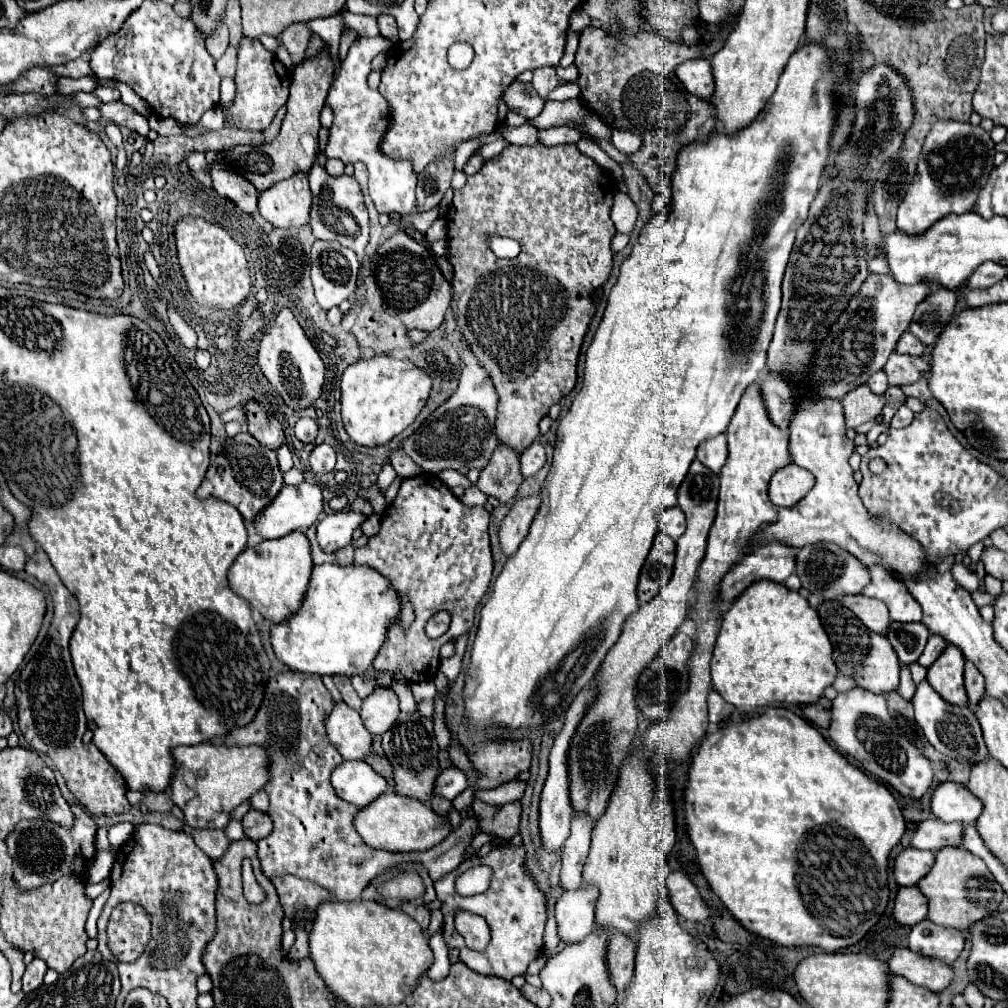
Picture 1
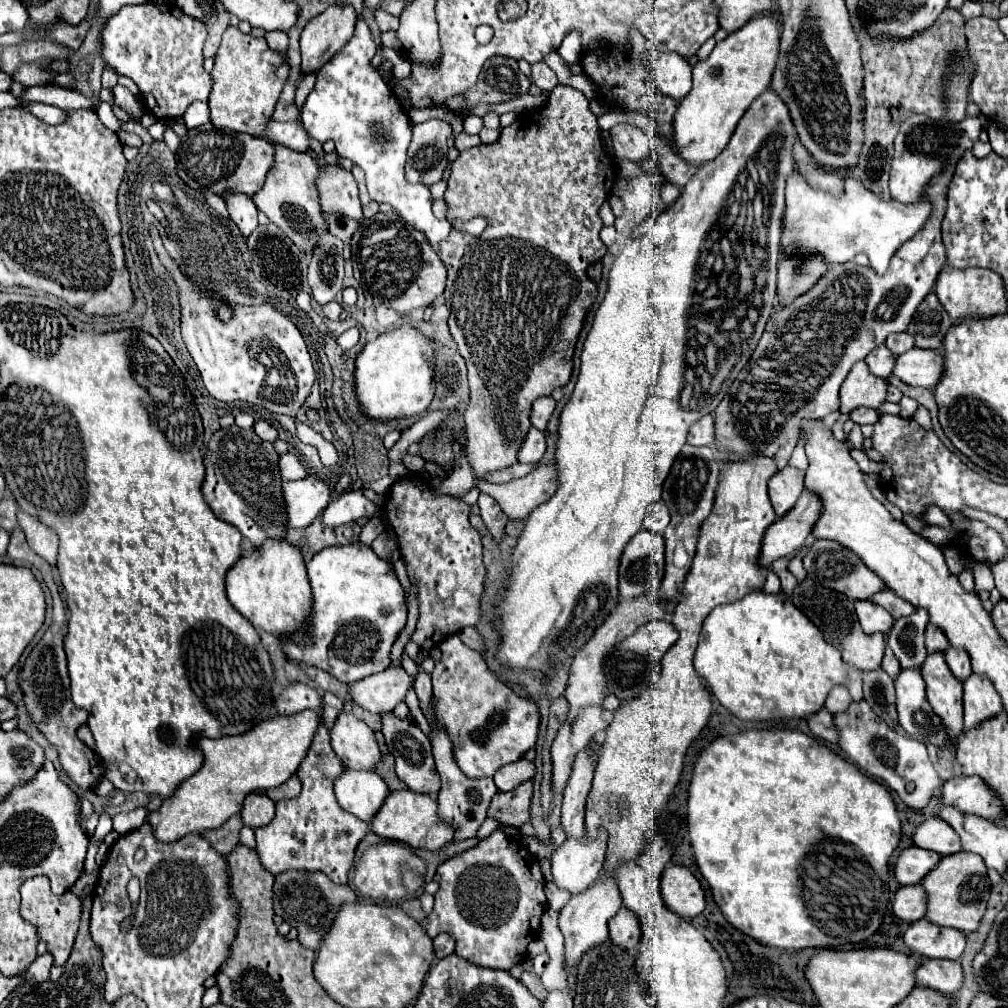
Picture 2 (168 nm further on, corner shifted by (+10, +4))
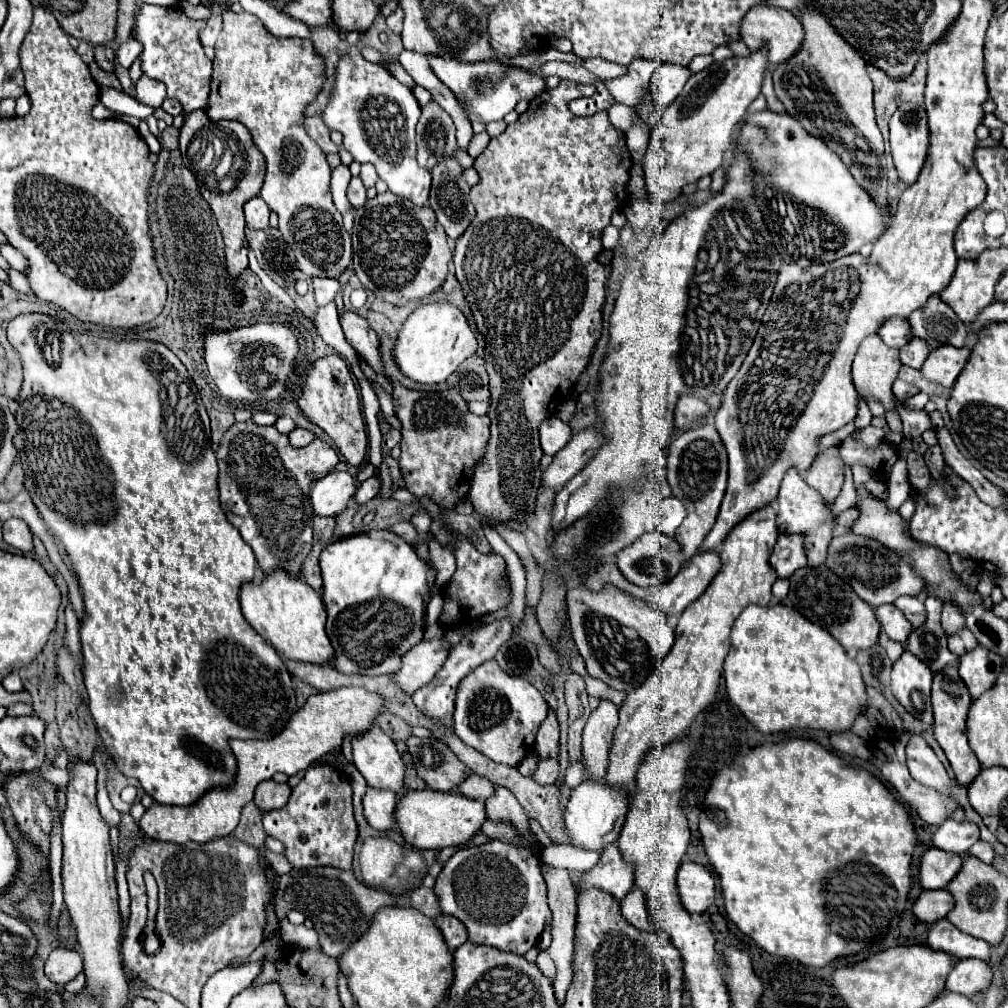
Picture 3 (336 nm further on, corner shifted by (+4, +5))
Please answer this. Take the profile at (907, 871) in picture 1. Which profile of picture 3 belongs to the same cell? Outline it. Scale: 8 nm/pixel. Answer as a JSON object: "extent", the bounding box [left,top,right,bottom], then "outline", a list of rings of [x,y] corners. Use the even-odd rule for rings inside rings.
{"extent":[920,847,960,889],"outline":[[[932,847],[920,861],[920,883],[924,889],[946,889],[948,883],[958,875],[960,867],[960,855]]]}

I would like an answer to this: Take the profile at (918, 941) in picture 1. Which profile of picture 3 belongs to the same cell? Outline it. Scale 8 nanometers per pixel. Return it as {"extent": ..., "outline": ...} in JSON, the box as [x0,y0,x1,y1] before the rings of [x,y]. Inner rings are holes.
{"extent":[928,919,990,961],"outline":[[[940,919],[930,927],[928,945],[932,949],[946,951],[956,959],[970,959],[970,957],[982,961],[990,959],[990,945],[986,941],[962,933],[948,919]]]}

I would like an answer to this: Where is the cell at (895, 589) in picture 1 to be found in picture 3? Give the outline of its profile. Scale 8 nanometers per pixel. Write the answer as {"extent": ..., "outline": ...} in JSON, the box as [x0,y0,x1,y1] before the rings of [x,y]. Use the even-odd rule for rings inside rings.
{"extent":[894,597,926,627],"outline":[[[902,597],[902,599],[896,599],[894,605],[906,615],[906,619],[914,625],[914,627],[920,627],[926,623],[926,607],[924,607],[924,599],[910,599],[910,597]]]}

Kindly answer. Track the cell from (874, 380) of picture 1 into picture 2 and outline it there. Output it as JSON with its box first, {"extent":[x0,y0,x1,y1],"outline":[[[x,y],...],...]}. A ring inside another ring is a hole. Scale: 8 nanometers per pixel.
{"extent":[866,344,892,378],"outline":[[[882,344],[880,348],[874,348],[868,356],[866,356],[866,364],[868,364],[868,370],[878,376],[878,378],[888,378],[892,374],[892,356],[888,352],[888,348]]]}

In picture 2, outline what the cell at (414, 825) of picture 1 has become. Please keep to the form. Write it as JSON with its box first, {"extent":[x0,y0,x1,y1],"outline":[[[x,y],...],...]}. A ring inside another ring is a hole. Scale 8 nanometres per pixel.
{"extent":[370,790,452,850],"outline":[[[412,790],[388,792],[384,804],[370,820],[370,832],[378,834],[384,840],[404,842],[412,848],[424,848],[424,850],[440,850],[452,840],[452,826],[444,824],[438,818],[438,802],[426,794],[416,794]]]}

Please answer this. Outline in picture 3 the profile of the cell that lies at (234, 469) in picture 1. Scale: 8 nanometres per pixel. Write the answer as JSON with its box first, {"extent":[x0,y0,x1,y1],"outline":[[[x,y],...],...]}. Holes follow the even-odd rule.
{"extent":[216,421,340,575],"outline":[[[246,421],[234,423],[224,433],[216,457],[220,465],[220,505],[224,513],[228,513],[226,517],[230,519],[230,523],[240,531],[242,539],[252,547],[262,573],[268,575],[274,569],[284,569],[290,575],[302,575],[302,565],[314,541],[314,509],[310,503],[310,487],[318,479],[334,471],[336,463],[340,461],[338,453],[322,439],[296,449],[290,445],[288,435],[280,433],[276,427],[262,427]],[[248,435],[264,441],[266,453],[262,453],[260,457],[248,453],[246,459],[242,439]],[[236,445],[242,447],[242,453],[240,449],[236,451]]]}

